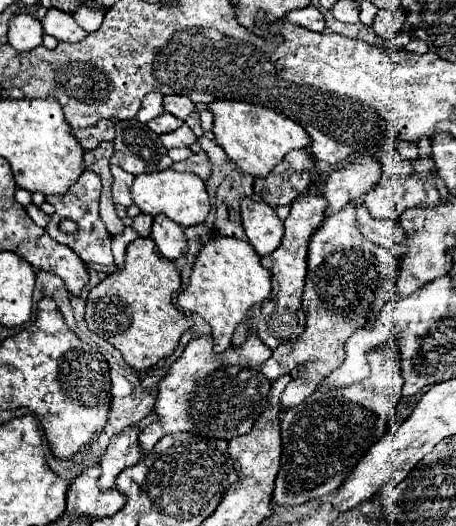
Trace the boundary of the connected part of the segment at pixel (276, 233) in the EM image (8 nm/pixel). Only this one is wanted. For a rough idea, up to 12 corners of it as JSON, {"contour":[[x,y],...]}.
{"contour":[[241,200],[245,234],[259,256],[271,254],[283,238],[275,210]]}

